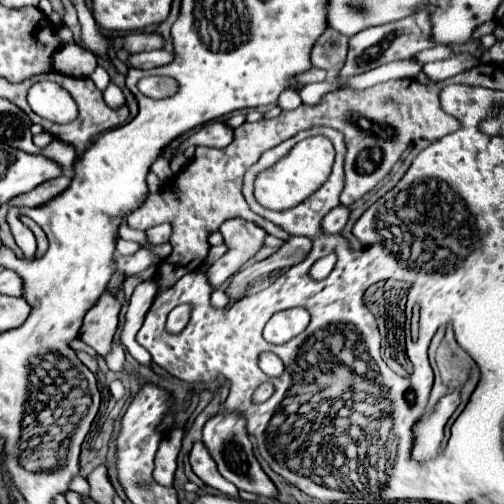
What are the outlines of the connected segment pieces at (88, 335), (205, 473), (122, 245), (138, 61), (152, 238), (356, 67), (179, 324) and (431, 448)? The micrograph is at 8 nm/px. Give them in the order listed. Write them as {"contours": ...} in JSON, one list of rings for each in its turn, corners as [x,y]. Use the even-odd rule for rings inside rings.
{"contours":[[[[103,293],[99,301],[87,311],[79,339],[105,357],[111,351],[111,341],[119,325],[121,308],[122,304],[113,295]]],[[[195,441],[193,449],[191,449],[191,455],[189,455],[189,461],[191,461],[191,467],[193,471],[197,473],[197,477],[207,483],[209,487],[215,487],[217,491],[221,491],[223,495],[229,495],[229,497],[237,497],[237,487],[227,481],[219,469],[217,469],[217,463],[213,461],[213,457],[209,455],[207,447],[203,441]]],[[[117,237],[117,253],[119,255],[133,255],[141,245],[137,241],[125,241],[121,237]]],[[[145,51],[129,57],[129,67],[135,69],[151,69],[151,67],[161,67],[173,61],[173,53],[169,51]]],[[[161,223],[161,225],[149,227],[145,233],[147,233],[147,241],[149,241],[151,245],[161,245],[161,243],[167,243],[167,241],[169,241],[172,227],[168,223]]],[[[431,9],[415,13],[407,19],[401,19],[399,23],[371,27],[371,29],[365,29],[365,31],[353,35],[349,39],[349,55],[347,55],[345,67],[341,69],[341,77],[361,75],[361,73],[367,73],[375,67],[379,67],[379,65],[399,61],[399,59],[409,59],[423,49],[435,47],[437,43],[431,43],[431,39],[427,39],[427,35],[431,35],[431,23],[427,23],[427,15],[431,15]]],[[[179,305],[179,307],[175,307],[171,313],[169,313],[169,331],[171,333],[181,333],[185,327],[187,327],[187,323],[189,323],[189,317],[191,317],[191,305]]],[[[449,393],[449,395],[441,397],[435,411],[429,411],[429,415],[423,417],[415,425],[415,447],[413,447],[411,459],[423,461],[423,459],[431,459],[437,455],[439,443],[443,439],[443,429],[445,429],[449,417],[459,407],[459,403],[461,403],[461,395]]]]}

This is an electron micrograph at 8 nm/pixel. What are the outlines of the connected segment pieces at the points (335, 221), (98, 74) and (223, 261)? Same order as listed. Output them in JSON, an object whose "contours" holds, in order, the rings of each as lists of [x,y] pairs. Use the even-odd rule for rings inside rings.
{"contours":[[[[335,207],[335,209],[331,209],[325,217],[323,217],[323,221],[321,221],[321,229],[323,229],[323,233],[341,233],[341,229],[345,227],[345,223],[347,223],[347,217],[349,217],[349,209],[347,207]]],[[[97,67],[89,77],[91,77],[91,81],[97,85],[97,89],[101,89],[101,91],[107,89],[107,85],[109,85],[109,75],[107,75],[107,71],[105,71],[103,67]]],[[[229,219],[219,227],[219,231],[223,235],[223,243],[227,245],[227,253],[211,265],[211,269],[207,271],[207,279],[217,277],[217,281],[227,281],[259,249],[263,249],[267,233],[255,223],[243,219]]]]}

